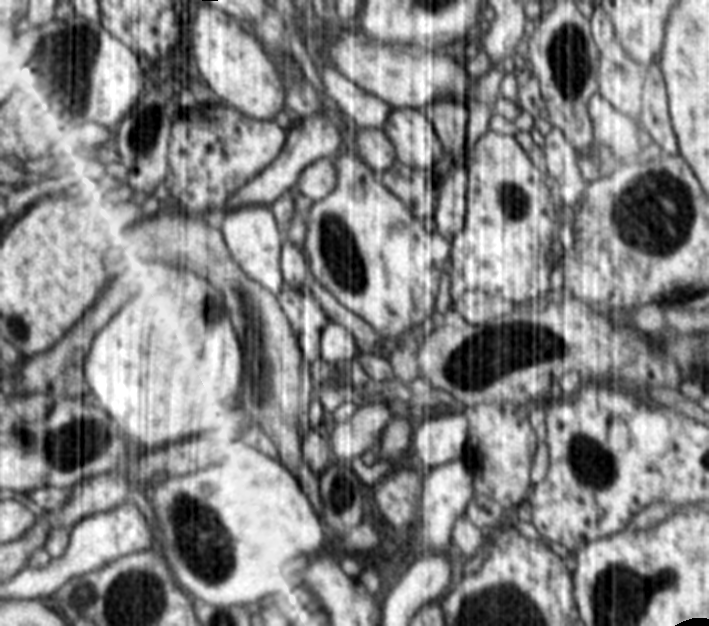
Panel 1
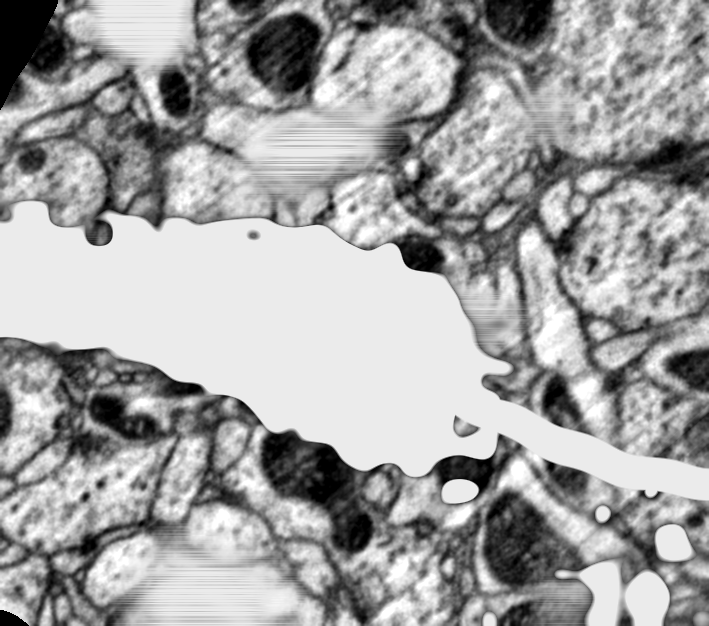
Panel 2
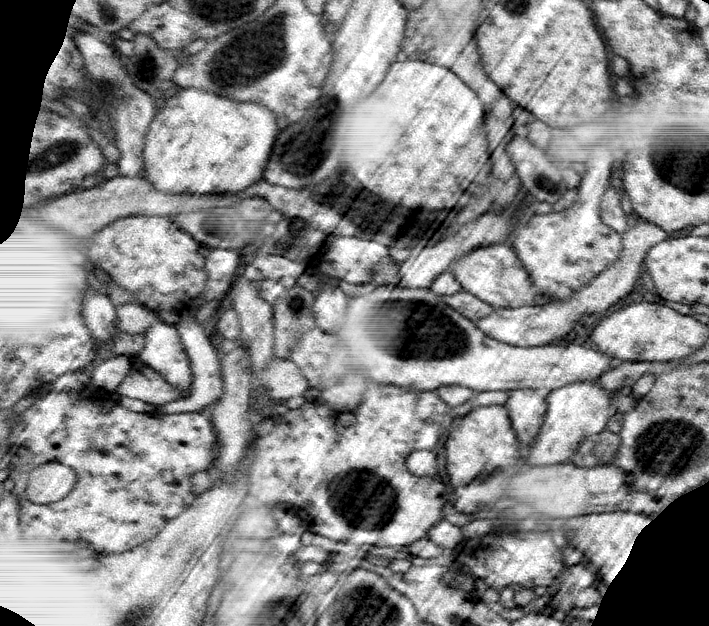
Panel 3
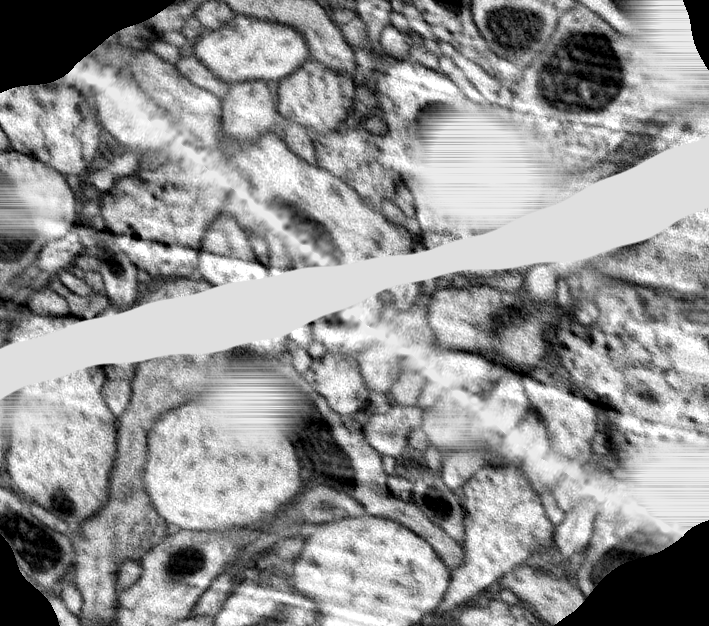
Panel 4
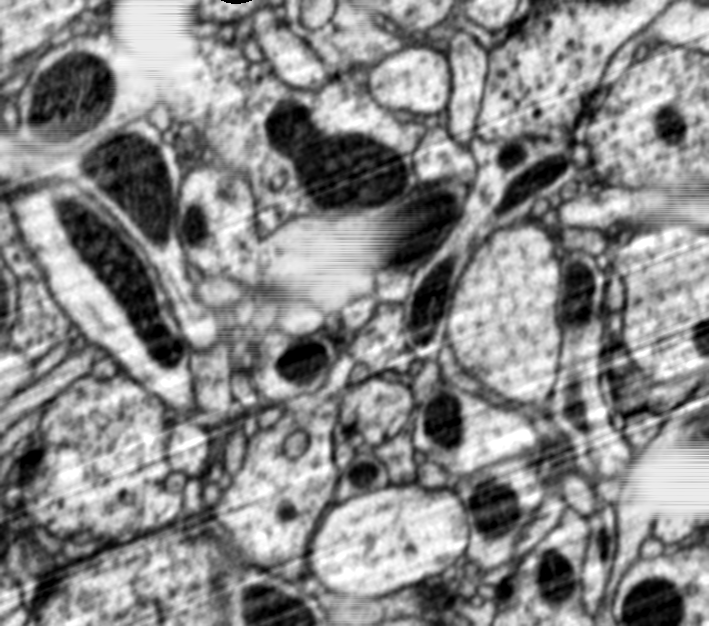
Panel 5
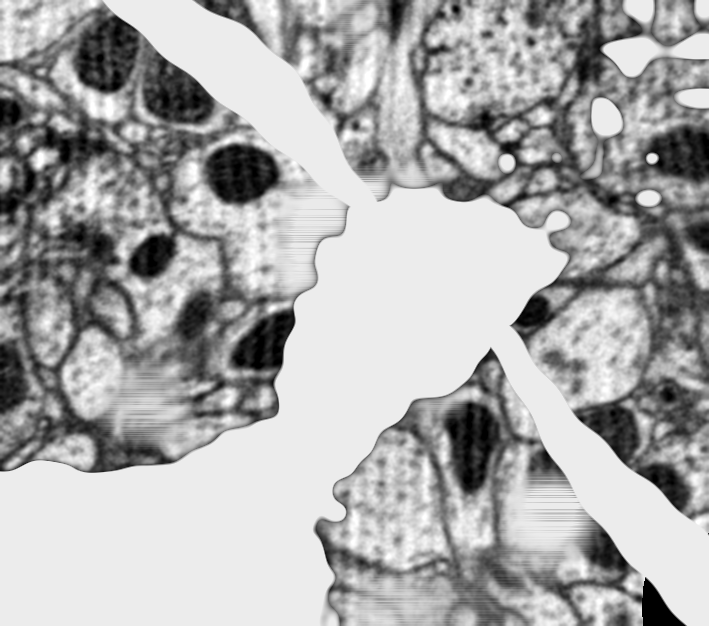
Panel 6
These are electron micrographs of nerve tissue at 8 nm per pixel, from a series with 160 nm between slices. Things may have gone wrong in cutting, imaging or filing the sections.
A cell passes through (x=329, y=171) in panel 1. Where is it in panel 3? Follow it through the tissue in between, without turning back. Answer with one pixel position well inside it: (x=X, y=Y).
(x=530, y=325)

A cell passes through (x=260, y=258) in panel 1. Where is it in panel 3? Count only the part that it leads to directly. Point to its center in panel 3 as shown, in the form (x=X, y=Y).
(x=491, y=273)

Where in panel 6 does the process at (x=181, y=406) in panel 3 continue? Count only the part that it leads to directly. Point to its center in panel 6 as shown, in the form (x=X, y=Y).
(x=441, y=171)

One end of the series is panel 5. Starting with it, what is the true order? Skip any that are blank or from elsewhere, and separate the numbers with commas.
5, 2, 6, 3, 4, 1

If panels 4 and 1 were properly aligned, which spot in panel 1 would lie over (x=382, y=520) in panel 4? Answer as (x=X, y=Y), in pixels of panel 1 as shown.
(x=285, y=468)

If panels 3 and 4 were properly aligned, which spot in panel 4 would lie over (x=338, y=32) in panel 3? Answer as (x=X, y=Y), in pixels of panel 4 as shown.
(x=218, y=582)

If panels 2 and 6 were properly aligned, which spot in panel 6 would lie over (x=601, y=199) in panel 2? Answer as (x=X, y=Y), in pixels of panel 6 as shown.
(x=534, y=105)

